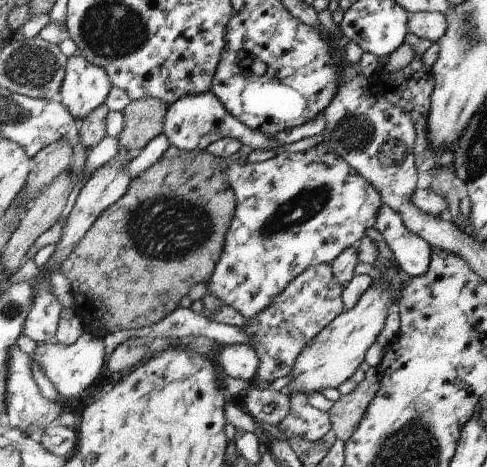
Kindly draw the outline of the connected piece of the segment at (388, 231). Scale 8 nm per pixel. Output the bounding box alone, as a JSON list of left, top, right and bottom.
[373,204,431,277]

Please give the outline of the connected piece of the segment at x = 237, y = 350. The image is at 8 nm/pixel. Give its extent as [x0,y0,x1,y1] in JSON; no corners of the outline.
[214,343,260,382]

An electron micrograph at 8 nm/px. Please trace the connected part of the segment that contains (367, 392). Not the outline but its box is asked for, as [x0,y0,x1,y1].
[330,367,380,441]

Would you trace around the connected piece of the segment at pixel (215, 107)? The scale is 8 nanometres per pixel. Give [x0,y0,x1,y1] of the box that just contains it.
[163,90,279,152]

